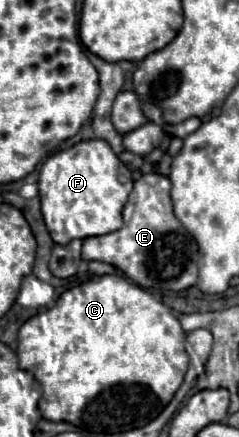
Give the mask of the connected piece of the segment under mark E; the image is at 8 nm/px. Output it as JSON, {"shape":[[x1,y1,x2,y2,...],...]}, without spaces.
{"shape":[[153,171,139,177,123,209,123,227,107,235,83,239,83,259,105,261,145,289,181,291,195,285,199,259,197,243,173,215,169,189,171,183,161,173]]}

